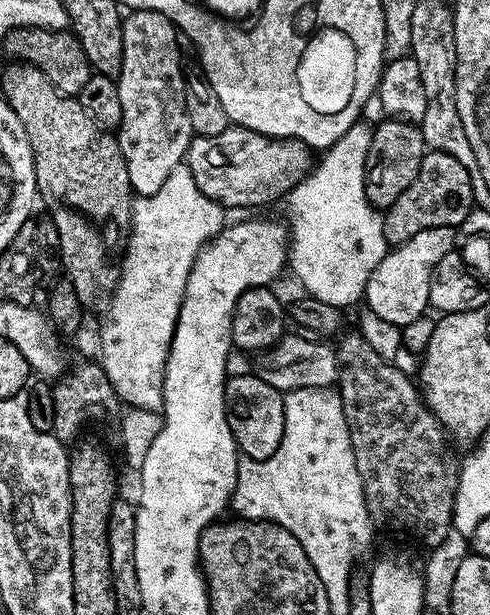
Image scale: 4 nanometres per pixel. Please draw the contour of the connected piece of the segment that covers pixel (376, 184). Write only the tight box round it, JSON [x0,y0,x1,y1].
[364,116,426,212]

